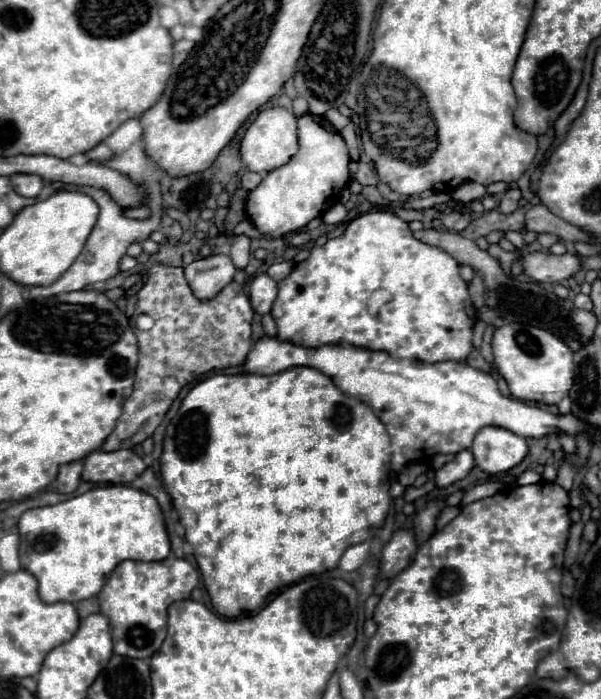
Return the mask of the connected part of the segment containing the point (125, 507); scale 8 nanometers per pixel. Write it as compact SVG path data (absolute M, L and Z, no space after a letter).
M104 485L86 491L84 495L72 497L68 501L38 507L22 513L18 521L20 531L20 563L22 569L32 573L38 579L38 595L44 603L68 601L76 603L82 599L94 597L106 583L112 569L126 561L162 561L170 553L170 539L164 527L164 517L158 507L158 501L128 485Z

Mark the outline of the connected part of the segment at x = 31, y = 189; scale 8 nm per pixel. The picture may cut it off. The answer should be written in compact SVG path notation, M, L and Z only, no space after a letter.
M12 175L10 181L14 185L14 191L24 197L36 197L44 185L38 175Z

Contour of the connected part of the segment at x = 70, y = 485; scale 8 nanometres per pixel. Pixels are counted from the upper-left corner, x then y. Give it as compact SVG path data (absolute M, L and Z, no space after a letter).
M82 461L60 465L60 473L56 477L56 489L60 493L72 493L80 483L80 473L82 473Z

